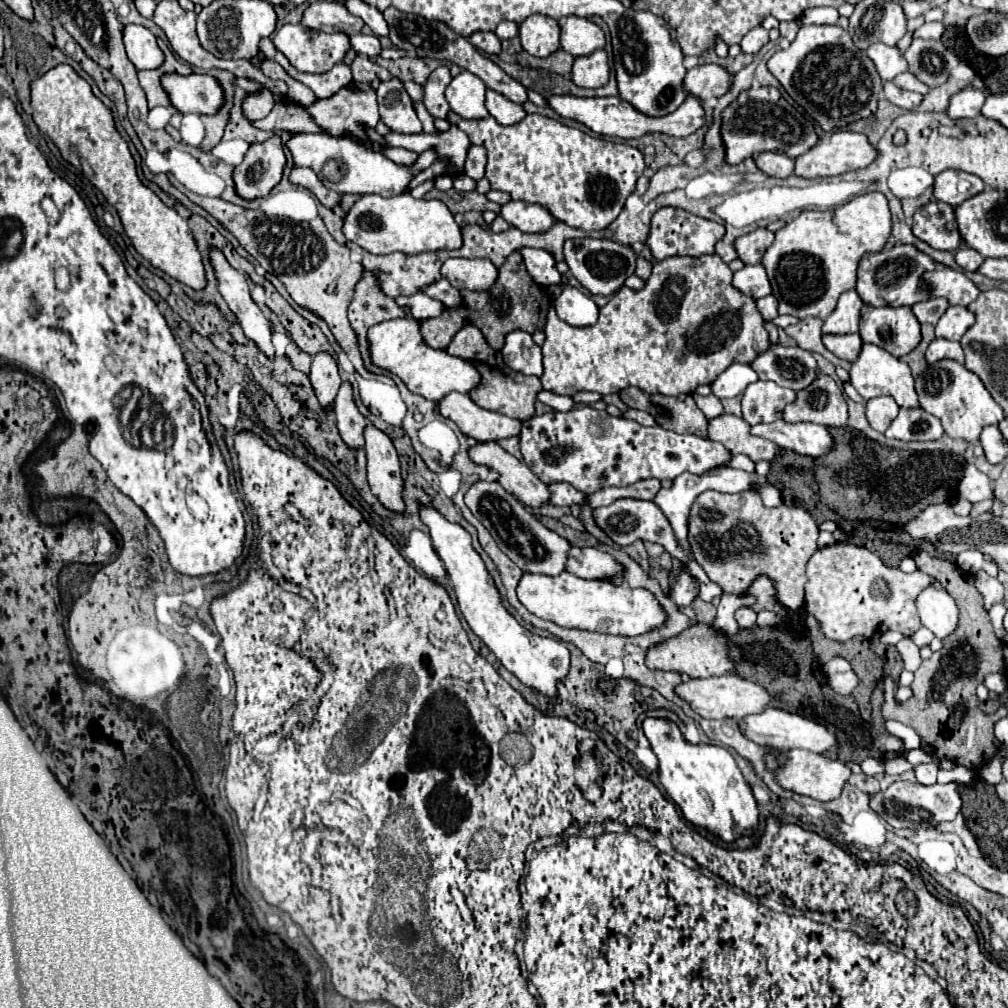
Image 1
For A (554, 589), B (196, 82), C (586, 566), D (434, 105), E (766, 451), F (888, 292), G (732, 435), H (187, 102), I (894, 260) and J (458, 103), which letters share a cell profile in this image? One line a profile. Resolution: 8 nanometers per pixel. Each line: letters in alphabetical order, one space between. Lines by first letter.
A
B H
C
D
E G
F I
J

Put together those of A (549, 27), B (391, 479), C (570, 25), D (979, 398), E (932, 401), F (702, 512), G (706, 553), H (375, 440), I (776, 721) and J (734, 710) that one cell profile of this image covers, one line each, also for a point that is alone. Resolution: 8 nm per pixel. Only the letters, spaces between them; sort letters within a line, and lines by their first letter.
A
B H
C
D E
F G
I
J

